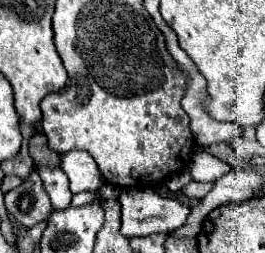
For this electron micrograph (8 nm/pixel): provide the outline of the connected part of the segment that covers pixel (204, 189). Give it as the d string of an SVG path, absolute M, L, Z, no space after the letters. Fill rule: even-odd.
M191 181L189 185L185 185L181 191L189 197L189 199L201 199L205 197L209 191L211 191L213 183L197 183L197 181Z

